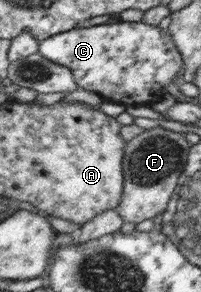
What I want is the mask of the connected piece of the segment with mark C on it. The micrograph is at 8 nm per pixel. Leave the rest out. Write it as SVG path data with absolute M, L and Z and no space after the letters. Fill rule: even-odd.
M115 22L74 28L42 40L40 55L68 67L82 90L96 92L104 101L126 106L152 105L183 66L184 59L169 29L143 22Z

